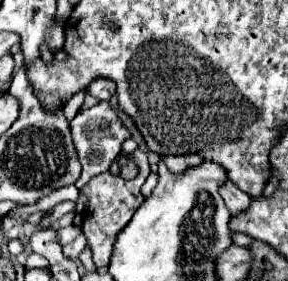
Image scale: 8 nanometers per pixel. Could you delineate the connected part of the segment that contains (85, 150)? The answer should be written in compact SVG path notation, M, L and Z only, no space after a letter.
M97 103L91 109L79 111L77 117L71 121L71 133L73 133L73 143L81 161L81 177L77 179L75 187L81 189L93 175L99 175L103 171L109 171L113 159L121 153L121 145L125 139L131 137L129 129L121 123L121 119L117 117L117 113L111 109L109 103Z

